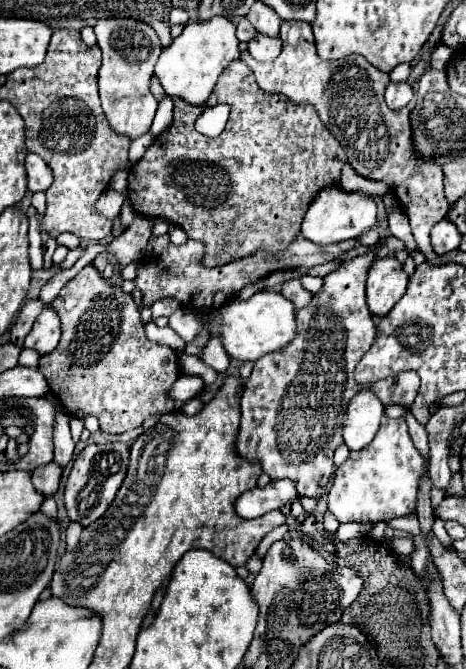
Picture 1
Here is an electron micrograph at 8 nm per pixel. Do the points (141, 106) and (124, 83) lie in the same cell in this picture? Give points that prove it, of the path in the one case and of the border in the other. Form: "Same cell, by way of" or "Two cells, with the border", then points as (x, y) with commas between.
Same cell, by way of (134, 95)

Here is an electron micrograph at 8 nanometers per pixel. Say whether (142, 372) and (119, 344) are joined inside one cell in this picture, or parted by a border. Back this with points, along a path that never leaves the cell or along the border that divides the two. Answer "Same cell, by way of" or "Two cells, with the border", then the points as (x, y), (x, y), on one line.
Same cell, by way of (121, 371)

